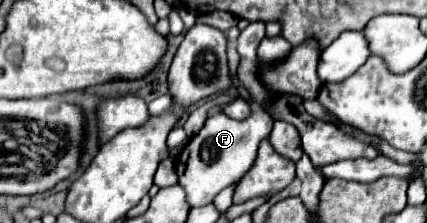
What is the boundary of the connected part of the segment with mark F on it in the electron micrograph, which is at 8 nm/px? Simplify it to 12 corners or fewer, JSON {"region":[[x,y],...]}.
{"region":[[240,85],[250,117],[210,115],[176,157],[192,207],[202,207],[252,167],[272,117]]}

